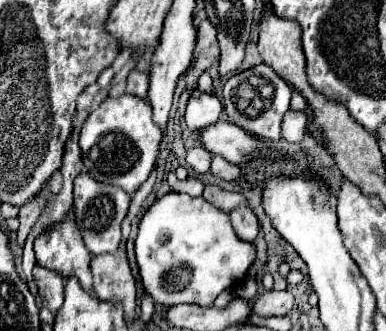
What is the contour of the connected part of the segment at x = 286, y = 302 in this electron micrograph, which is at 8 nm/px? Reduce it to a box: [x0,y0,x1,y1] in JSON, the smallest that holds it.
[252,291,294,315]

